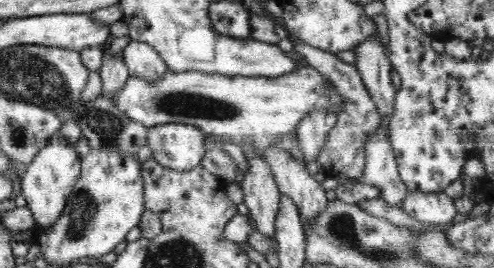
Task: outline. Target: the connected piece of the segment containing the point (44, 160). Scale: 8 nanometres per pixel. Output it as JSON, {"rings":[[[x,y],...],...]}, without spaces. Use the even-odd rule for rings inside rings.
{"rings":[[[56,132],[49,141],[49,144],[38,152],[37,158],[22,169],[22,194],[27,207],[32,211],[35,220],[35,227],[39,230],[48,230],[60,216],[62,210],[69,202],[70,194],[75,190],[78,178],[81,174],[82,158],[76,153],[64,137]]]}

